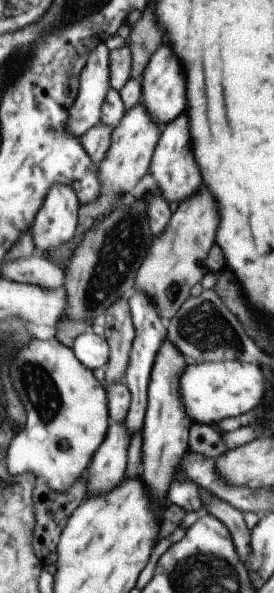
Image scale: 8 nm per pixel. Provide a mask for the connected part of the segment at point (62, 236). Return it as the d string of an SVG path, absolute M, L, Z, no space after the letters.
M61 183L51 187L30 225L33 245L39 254L45 256L51 249L67 245L75 237L79 208L75 189Z

